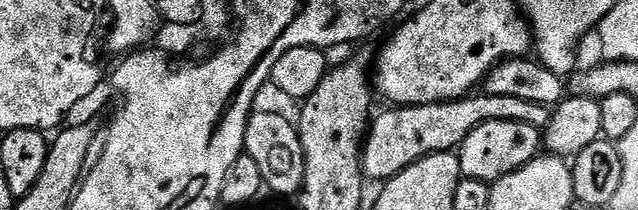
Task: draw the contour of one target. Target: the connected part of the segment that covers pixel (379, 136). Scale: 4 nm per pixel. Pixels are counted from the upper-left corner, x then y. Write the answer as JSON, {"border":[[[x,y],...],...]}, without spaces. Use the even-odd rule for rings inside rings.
{"border":[[[470,94],[459,100],[447,100],[444,104],[411,104],[397,106],[393,112],[374,115],[363,141],[363,172],[370,181],[384,182],[397,176],[407,166],[427,158],[430,154],[452,152],[460,149],[471,130],[487,122],[523,122],[543,130],[549,125],[550,109],[539,102],[523,101],[510,95]]]}

